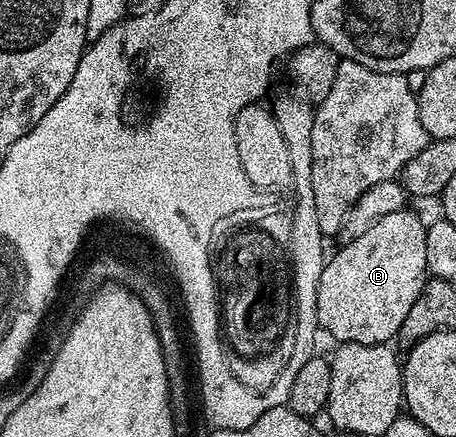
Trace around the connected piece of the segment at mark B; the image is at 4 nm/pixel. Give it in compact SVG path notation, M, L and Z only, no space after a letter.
M412 208L391 212L375 220L363 236L355 236L355 240L344 243L340 247L342 250L326 261L317 281L317 325L334 338L334 343L389 344L400 335L403 320L407 320L411 304L419 300L419 292L423 292L429 274L426 229L426 223L421 223L420 216Z

